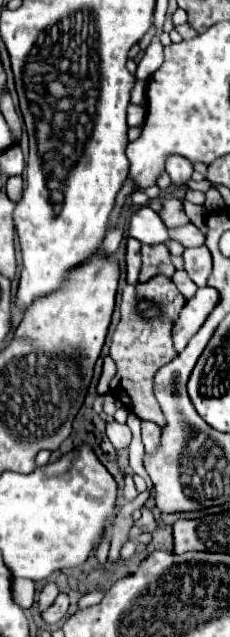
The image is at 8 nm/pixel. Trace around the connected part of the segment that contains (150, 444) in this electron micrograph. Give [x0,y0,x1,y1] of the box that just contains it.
[142,421,160,453]

